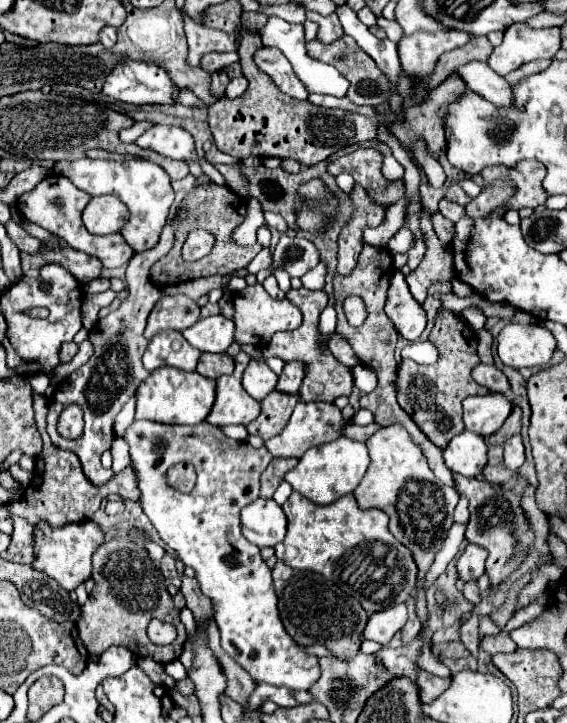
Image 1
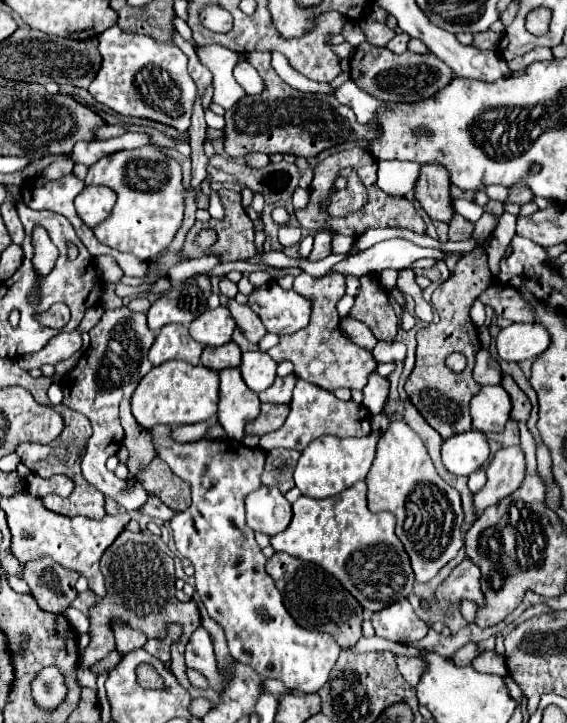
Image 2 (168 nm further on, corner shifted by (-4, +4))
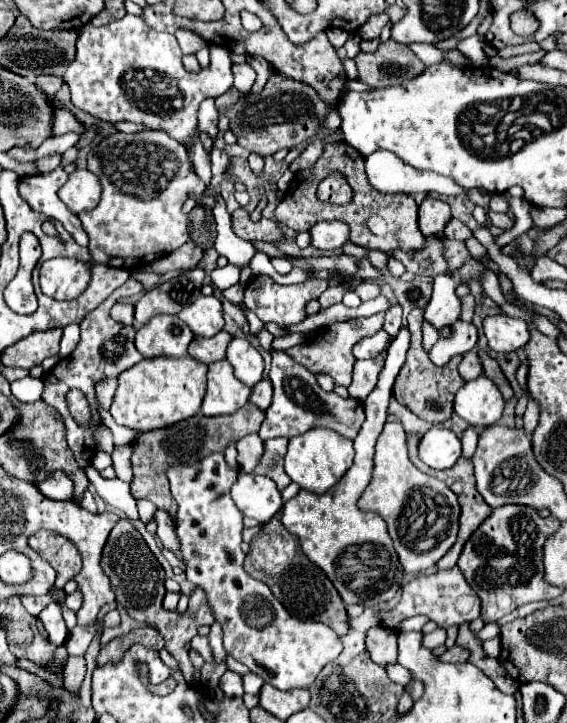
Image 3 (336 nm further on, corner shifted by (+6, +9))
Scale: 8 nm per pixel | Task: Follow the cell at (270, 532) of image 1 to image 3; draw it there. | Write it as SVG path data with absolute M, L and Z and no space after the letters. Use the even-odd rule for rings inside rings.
M241 473L231 487L231 497L245 517L257 519L259 523L267 523L283 507L283 499L281 499L277 485L269 477L255 475L255 473Z

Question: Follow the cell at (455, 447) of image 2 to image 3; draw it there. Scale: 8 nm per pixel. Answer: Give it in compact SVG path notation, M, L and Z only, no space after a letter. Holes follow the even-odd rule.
M431 427L419 439L419 459L431 469L451 469L461 457L459 437L443 427Z

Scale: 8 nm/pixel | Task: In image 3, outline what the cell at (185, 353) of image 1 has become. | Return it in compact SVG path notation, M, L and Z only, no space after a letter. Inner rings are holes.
M155 315L137 329L135 347L143 357L183 357L193 333L177 315Z

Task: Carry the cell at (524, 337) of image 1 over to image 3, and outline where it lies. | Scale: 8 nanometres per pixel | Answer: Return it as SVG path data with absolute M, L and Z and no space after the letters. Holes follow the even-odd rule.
M505 313L489 315L483 321L485 337L489 341L489 347L497 353L509 353L517 351L529 341L529 327L521 319L513 319Z

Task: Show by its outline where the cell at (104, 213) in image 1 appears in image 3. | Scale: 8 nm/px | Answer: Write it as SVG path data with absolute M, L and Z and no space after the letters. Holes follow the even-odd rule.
M87 169L73 171L69 175L69 179L67 179L67 183L59 189L61 201L73 213L79 213L79 211L85 211L85 209L93 209L99 203L99 195L101 195L101 183Z

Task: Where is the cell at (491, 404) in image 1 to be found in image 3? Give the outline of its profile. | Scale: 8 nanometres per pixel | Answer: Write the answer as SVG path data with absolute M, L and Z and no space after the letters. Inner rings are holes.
M479 375L473 381L467 381L455 395L455 413L463 417L469 425L487 427L501 419L503 397L493 381L485 375Z

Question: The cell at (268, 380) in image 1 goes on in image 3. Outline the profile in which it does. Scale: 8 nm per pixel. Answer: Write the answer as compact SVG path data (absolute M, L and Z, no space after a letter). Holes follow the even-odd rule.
M233 337L233 341L227 347L227 361L235 369L235 377L249 387L261 381L265 363L261 353L245 339L245 337Z

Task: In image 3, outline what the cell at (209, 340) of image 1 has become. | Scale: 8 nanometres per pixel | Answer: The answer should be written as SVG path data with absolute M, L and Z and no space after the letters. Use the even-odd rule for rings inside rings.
M201 295L195 303L185 307L179 317L197 337L213 337L223 329L223 307L217 297Z

